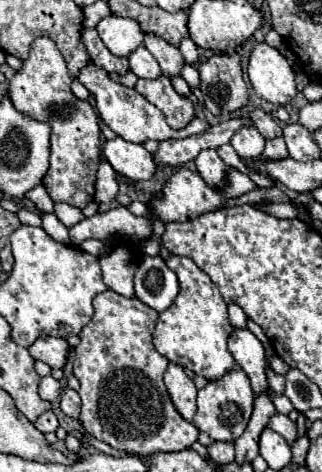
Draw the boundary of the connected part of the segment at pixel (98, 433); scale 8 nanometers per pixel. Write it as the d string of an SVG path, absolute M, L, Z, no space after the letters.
M105 290L99 296L95 296L93 308L95 314L91 322L79 332L81 344L75 348L75 364L73 364L73 374L81 384L79 396L83 404L79 420L85 432L95 436L97 440L107 442L115 450L133 452L139 456L151 456L155 452L187 450L197 440L199 430L175 410L165 390L163 374L169 366L169 360L161 356L151 342L151 334L157 324L157 312L153 308L147 308L137 298L125 298L111 290Z

